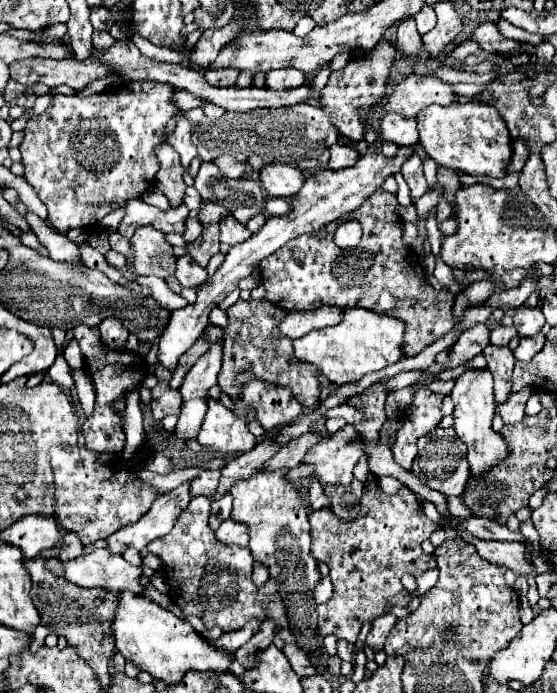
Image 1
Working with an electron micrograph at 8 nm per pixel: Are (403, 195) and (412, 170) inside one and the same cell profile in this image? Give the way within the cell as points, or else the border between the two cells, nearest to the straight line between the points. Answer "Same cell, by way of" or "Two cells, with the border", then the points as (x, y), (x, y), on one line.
Two cells, with the border (401, 173), (404, 176), (406, 183), (408, 183), (408, 187), (410, 187), (410, 195), (412, 195), (412, 199), (414, 202)

